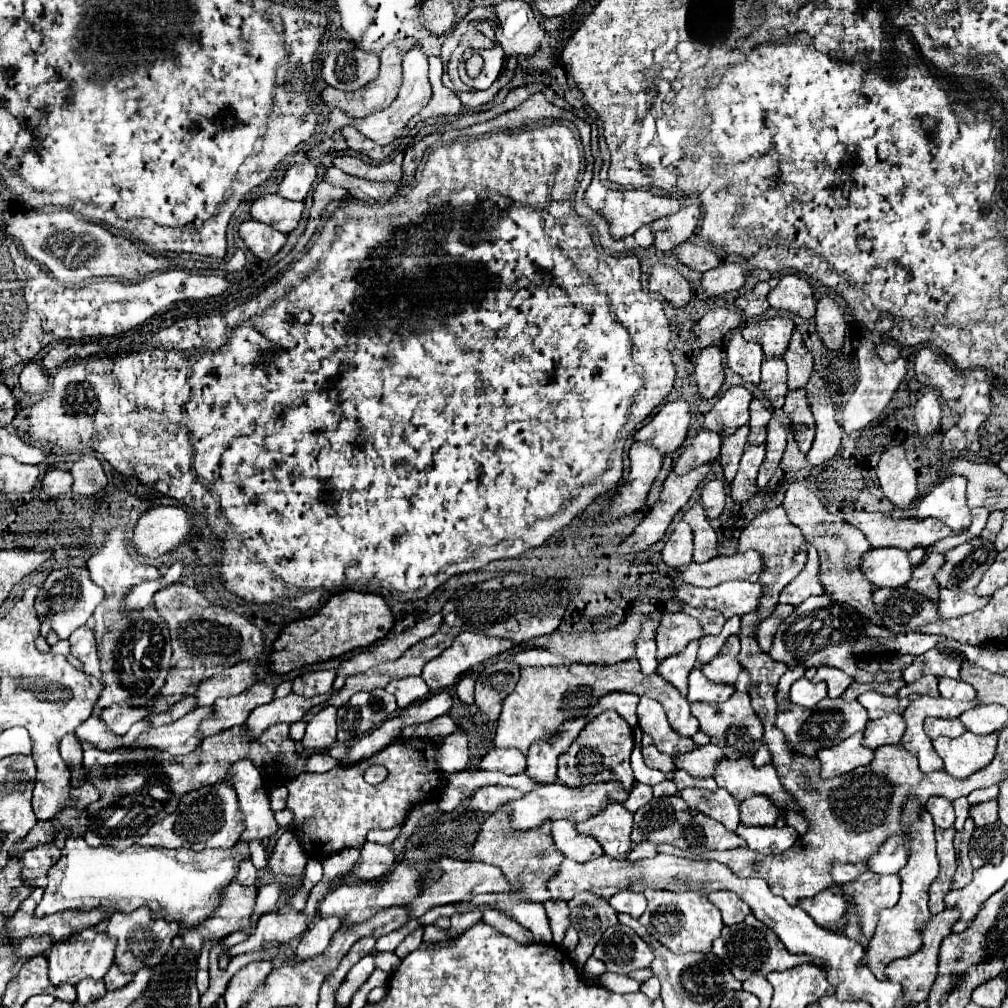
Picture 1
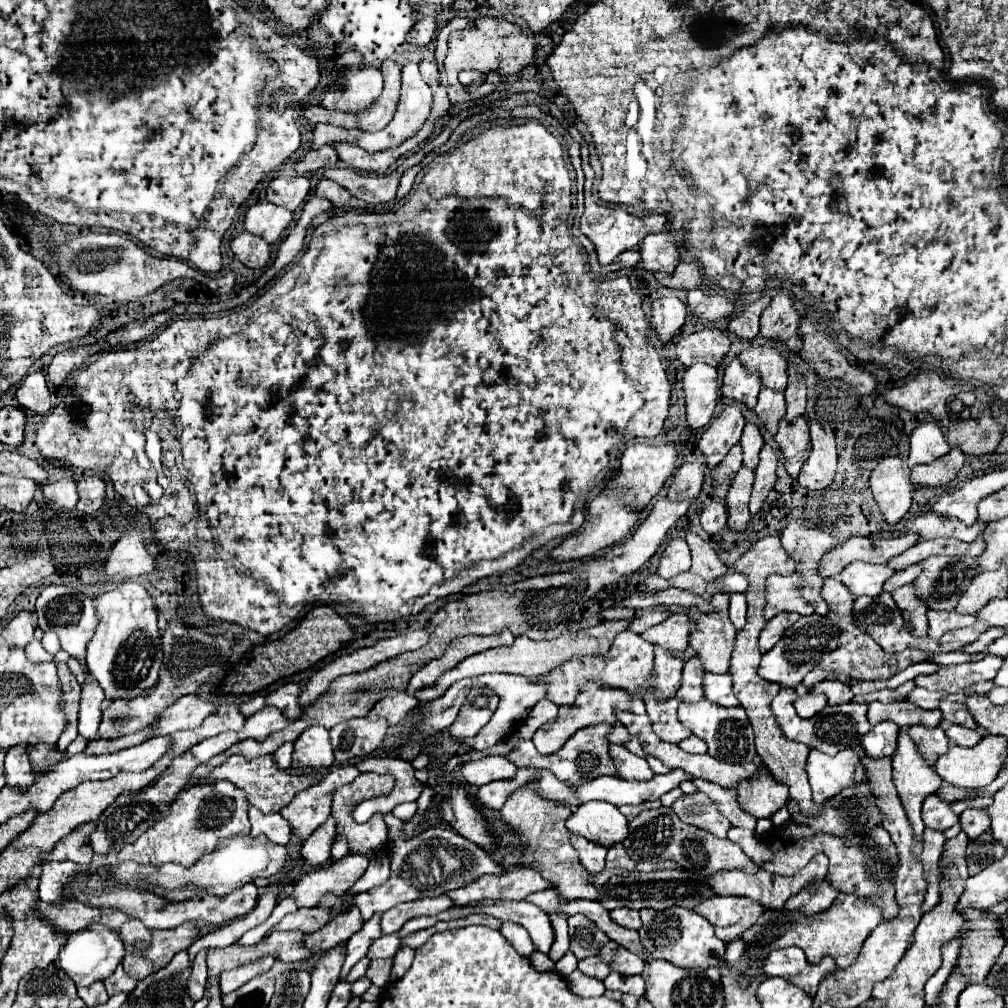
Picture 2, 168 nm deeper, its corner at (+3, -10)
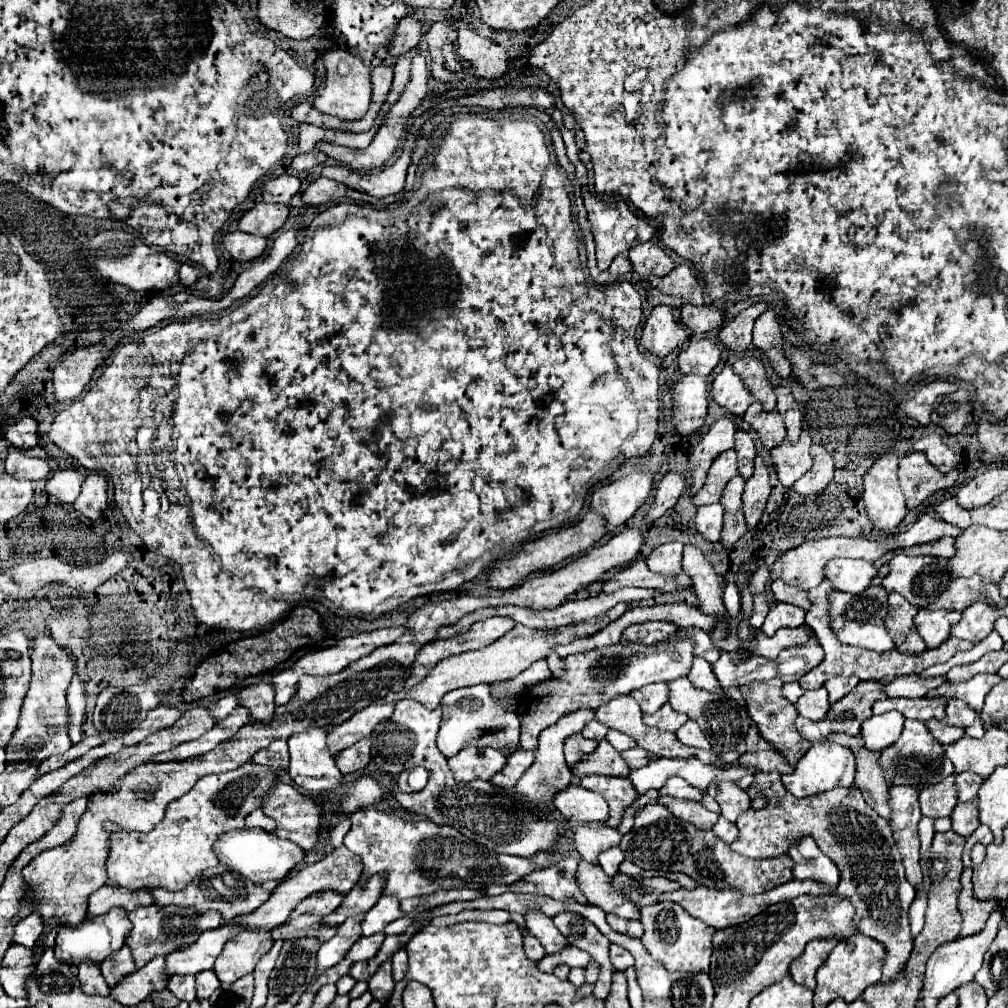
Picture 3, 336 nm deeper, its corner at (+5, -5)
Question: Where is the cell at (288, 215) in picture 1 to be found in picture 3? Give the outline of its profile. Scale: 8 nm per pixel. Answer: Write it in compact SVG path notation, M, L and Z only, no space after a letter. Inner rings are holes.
M259 202L249 212L243 214L243 218L239 220L239 230L267 238L269 234L273 234L285 224L287 214L289 214L289 208L285 204L281 206L281 204Z

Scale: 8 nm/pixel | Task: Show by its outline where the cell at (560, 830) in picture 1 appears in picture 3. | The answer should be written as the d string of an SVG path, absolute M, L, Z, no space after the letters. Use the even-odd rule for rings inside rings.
M577 826L573 832L573 842L583 860L597 864L597 856L603 850L617 846L621 832L611 826Z

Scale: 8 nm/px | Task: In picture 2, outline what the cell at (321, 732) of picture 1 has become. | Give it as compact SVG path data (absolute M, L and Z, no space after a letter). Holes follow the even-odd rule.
M321 725L309 727L293 743L291 767L295 769L307 769L307 767L323 769L323 767L331 767L333 761L335 757L329 741L329 731Z

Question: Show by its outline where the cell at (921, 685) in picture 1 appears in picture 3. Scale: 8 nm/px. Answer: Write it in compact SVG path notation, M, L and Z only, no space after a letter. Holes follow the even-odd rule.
M977 674L967 682L961 684L941 684L935 690L929 690L925 698L961 698L965 704L969 704L973 710L981 712L983 708L983 700L987 696L987 692L999 682L1001 678L997 674Z

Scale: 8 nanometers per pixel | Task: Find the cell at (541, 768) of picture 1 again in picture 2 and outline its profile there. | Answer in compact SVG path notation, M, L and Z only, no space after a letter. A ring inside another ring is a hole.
M585 683L575 699L573 705L569 707L559 707L559 715L557 719L541 725L535 735L533 735L533 743L537 747L539 753L555 753L559 751L559 747L563 747L565 739L569 739L575 731L589 727L593 723L613 723L615 719L615 711L631 711L631 713L641 713L641 697L631 695L625 689L617 689L617 687L609 687L609 685L597 685L597 683Z

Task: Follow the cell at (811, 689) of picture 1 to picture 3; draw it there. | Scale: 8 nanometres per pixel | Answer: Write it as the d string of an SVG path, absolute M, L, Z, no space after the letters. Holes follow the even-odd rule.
M817 688L817 690L809 690L805 692L797 704L795 704L799 716L809 718L809 720L821 720L825 718L827 710L829 710L829 700L827 700L827 690L825 688Z

